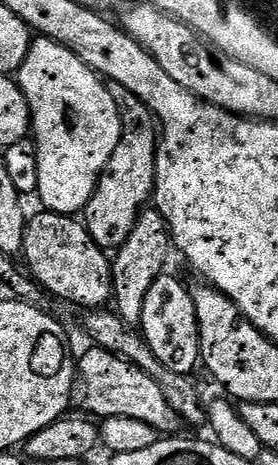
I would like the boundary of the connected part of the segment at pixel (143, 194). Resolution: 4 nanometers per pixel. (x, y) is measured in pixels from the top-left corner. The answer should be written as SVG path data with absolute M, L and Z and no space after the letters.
M108 81L107 87L111 98L115 98L117 109L121 111L121 141L112 158L114 165L106 168L97 183L97 192L86 206L83 213L83 223L91 234L91 238L97 245L106 250L116 250L127 242L129 235L137 225L137 219L141 217L143 209L150 203L153 194L153 173L141 168L129 169L133 164L133 155L136 152L156 153L159 143L159 125L153 111L144 104L139 97L131 94L119 82Z

